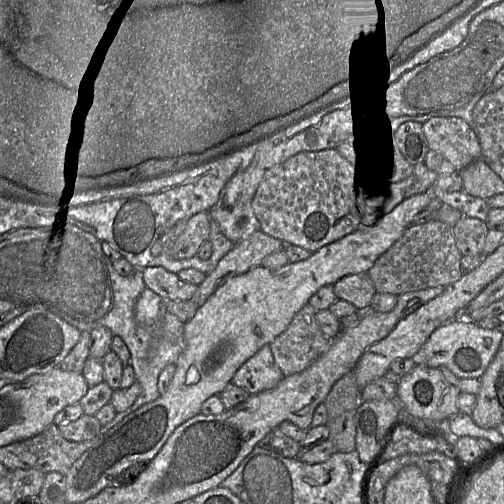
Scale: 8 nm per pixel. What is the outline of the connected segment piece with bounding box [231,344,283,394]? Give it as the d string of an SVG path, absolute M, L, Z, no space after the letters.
M266 344L237 370L231 382L250 394L258 394L275 387L282 379L270 344Z

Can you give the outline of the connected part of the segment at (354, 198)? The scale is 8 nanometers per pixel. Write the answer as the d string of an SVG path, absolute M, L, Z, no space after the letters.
M338 144L336 148L324 149L320 151L300 152L287 159L282 164L269 169L265 173L264 178L256 191L252 201L252 207L257 219L260 222L260 229L264 233L280 239L285 244L294 244L299 243L299 241L307 241L310 242L310 244L316 244L316 249L319 249L323 245L334 242L355 231L362 223L382 210L390 201L391 191L386 183L386 180L382 175L380 175L368 157L364 154L351 150L348 145Z

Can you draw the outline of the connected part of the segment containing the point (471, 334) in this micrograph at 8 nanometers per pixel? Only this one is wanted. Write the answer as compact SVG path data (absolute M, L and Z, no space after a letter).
M456 317L437 328L412 358L416 365L425 364L435 368L445 366L461 379L480 379L497 353L502 338L500 330L482 328L466 317Z

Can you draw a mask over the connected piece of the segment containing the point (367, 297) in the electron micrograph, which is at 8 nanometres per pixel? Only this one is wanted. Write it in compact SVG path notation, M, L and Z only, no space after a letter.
M368 271L344 276L335 283L338 299L349 301L360 310L370 310L376 288Z

